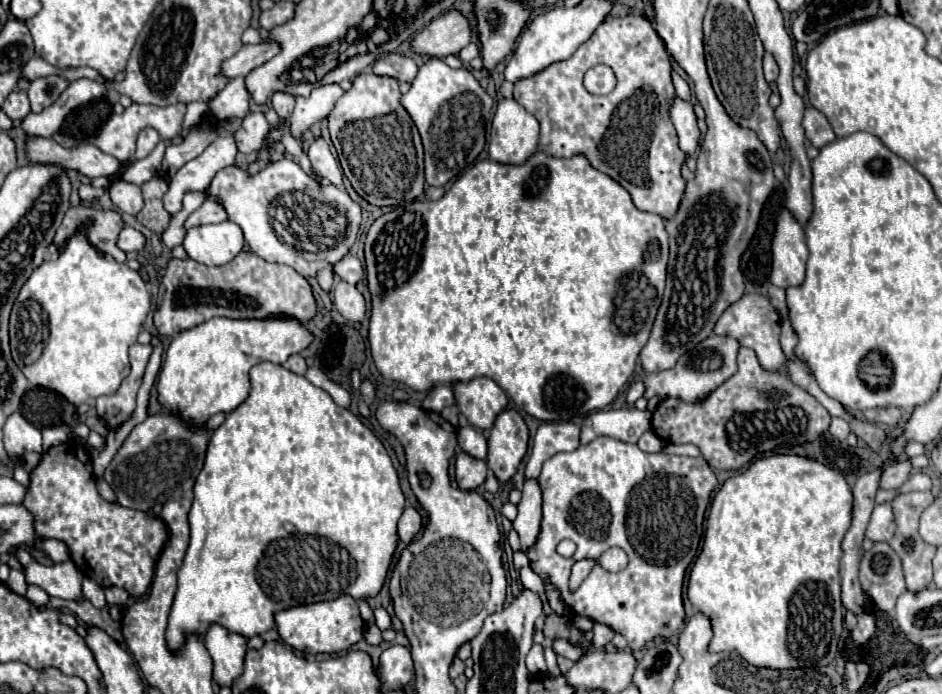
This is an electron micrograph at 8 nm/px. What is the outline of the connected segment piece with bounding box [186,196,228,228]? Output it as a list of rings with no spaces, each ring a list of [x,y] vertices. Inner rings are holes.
[[[208,196],[206,202],[188,216],[186,228],[198,226],[198,224],[218,224],[218,222],[224,222],[226,218],[228,214],[224,212],[224,206],[220,204],[220,200],[216,200],[214,196]]]

